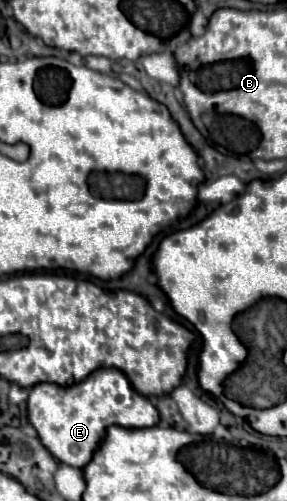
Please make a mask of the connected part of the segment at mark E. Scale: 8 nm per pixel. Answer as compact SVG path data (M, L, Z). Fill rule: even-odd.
M98 368L74 386L32 386L28 396L28 420L52 456L56 456L62 464L84 468L106 438L108 426L118 424L124 428L146 428L156 426L160 416L152 402L130 386L126 374L116 368Z

